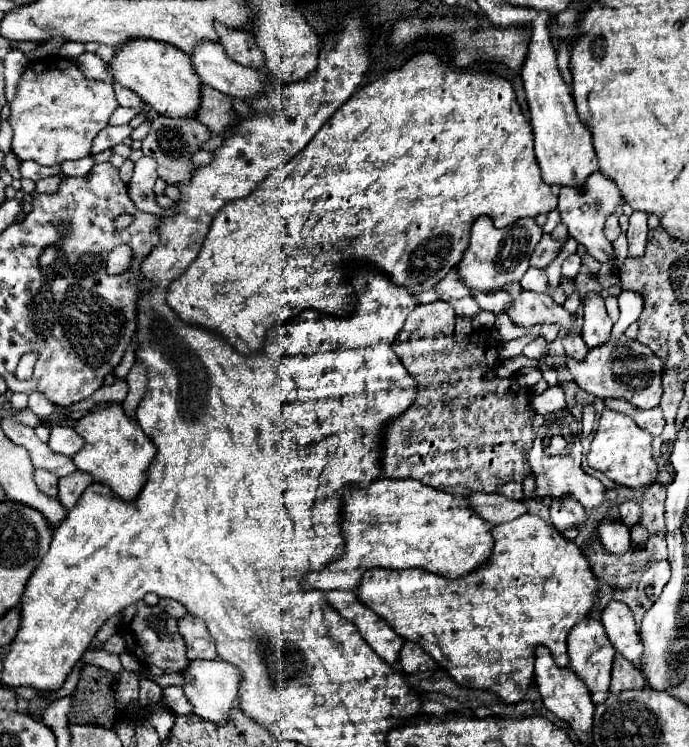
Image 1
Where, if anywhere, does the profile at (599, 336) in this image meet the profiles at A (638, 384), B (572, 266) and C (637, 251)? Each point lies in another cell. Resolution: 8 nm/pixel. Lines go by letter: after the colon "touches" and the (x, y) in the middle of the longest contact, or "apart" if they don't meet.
A: touches (600, 346)
B: apart
C: apart

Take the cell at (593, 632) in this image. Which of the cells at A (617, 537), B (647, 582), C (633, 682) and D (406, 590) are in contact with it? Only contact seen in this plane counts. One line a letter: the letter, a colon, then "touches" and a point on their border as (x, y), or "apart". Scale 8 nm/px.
A: apart
B: apart
C: touches (611, 673)
D: touches (567, 638)

